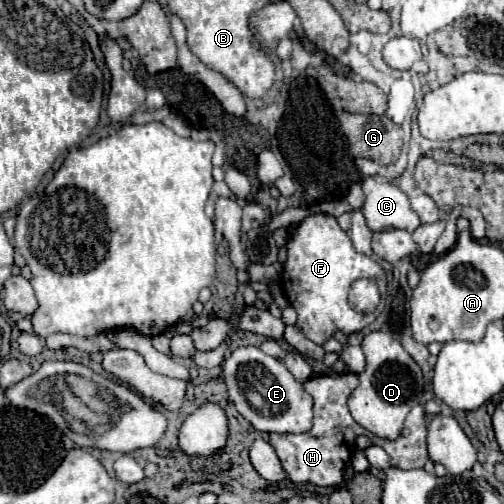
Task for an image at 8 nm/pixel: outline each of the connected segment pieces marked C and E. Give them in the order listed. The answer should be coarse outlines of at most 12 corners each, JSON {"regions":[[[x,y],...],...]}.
{"regions":[[[376,176],[362,180],[372,232],[420,226],[408,196]],[[254,346],[222,362],[236,410],[260,432],[308,432],[312,396]]]}

